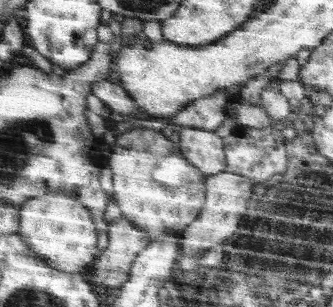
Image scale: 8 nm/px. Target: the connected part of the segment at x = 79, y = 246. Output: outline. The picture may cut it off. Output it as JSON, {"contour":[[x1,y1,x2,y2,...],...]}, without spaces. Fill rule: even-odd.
{"contour":[[52,192,32,198,21,207,21,230,31,250,46,258,54,269,68,273,87,273,98,260,100,231,90,208,76,196,66,192]]}

